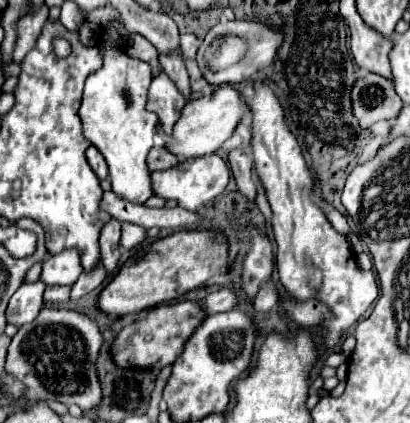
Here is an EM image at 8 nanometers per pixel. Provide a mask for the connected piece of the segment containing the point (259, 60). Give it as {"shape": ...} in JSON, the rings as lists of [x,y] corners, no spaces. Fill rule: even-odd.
{"shape":[[[224,21],[224,23],[218,23],[218,25],[208,33],[210,39],[226,37],[226,35],[236,35],[236,37],[246,39],[248,49],[246,49],[244,57],[242,57],[238,63],[234,63],[234,65],[230,65],[230,67],[226,67],[226,69],[220,69],[220,71],[214,71],[214,73],[212,73],[212,69],[208,67],[208,63],[206,63],[206,59],[204,59],[204,47],[200,45],[198,55],[196,55],[196,61],[198,61],[198,67],[202,69],[204,79],[206,79],[210,85],[228,85],[228,83],[230,83],[230,85],[238,85],[238,83],[242,83],[244,79],[248,79],[248,77],[254,75],[256,71],[266,69],[266,67],[272,63],[272,59],[274,59],[274,55],[276,55],[276,49],[282,45],[282,33],[278,33],[278,31],[274,31],[272,27],[268,27],[268,25],[264,25],[264,23],[258,23],[258,21]]]}

